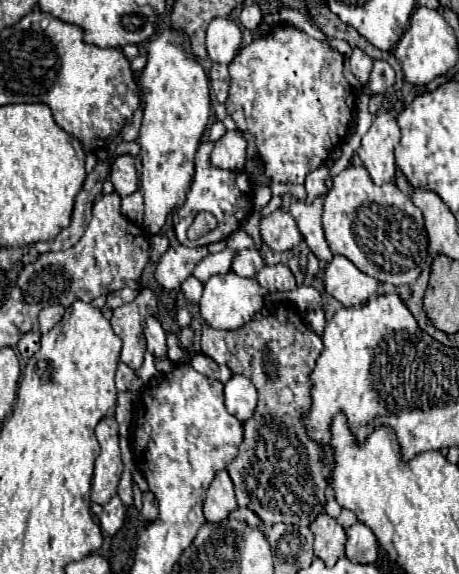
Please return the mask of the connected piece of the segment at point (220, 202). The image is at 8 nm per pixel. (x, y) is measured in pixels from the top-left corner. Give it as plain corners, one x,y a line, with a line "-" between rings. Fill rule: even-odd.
209,141
201,143
201,147
199,147
199,151
195,155
195,177
191,181
191,187
189,187
187,195
185,195
185,203
171,213
175,235
177,235
179,243
185,245
185,247
199,247
199,245
209,245
209,243
221,241
229,233
239,229
243,219
251,215
251,183
249,183
247,175
241,173
241,171
219,171
219,169
211,167
209,165
211,147
213,147
213,143
209,143
-
245,181
247,181
247,213
245,213
-
201,211
213,213
217,217
217,227
211,233
207,233
205,237
197,239
197,241
189,241
187,239
187,229
193,223
195,215
201,213

